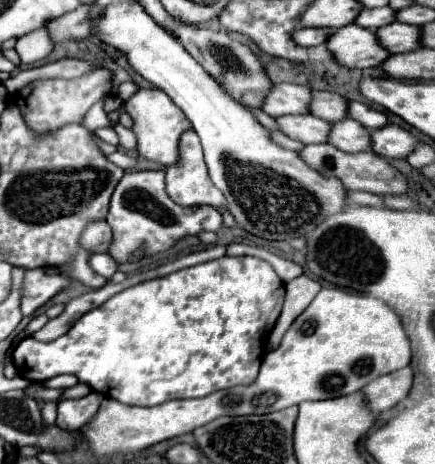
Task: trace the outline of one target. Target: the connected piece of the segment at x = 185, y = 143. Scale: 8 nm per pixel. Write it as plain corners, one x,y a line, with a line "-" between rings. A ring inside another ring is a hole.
185,132
181,136
181,164
169,166
165,170
165,184
169,198
179,206
209,204
221,208
225,204
221,190
213,186
207,176
207,166
203,162
201,142
195,132

